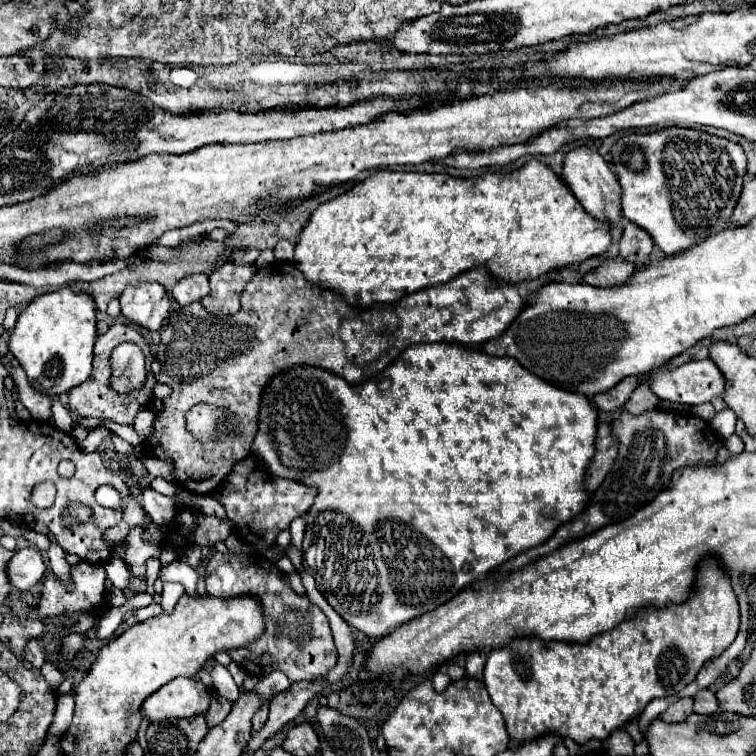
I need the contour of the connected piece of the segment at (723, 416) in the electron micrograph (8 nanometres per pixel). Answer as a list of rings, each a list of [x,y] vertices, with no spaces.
[[[724,409],[710,421],[710,425],[722,439],[728,439],[736,427],[736,413],[732,413],[732,409]]]

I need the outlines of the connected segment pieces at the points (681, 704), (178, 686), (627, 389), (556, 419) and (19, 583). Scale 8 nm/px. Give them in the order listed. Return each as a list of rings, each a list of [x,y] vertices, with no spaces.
[[[682,697],[678,701],[674,701],[660,717],[664,721],[684,721],[690,713],[692,713],[692,705],[694,705],[694,699],[692,697]]]
[[[178,677],[154,691],[140,707],[140,713],[150,721],[172,717],[192,717],[206,713],[210,705],[210,691],[200,679]]]
[[[626,377],[624,381],[620,381],[616,387],[612,387],[606,393],[600,393],[594,397],[594,403],[602,409],[602,411],[614,411],[618,407],[622,407],[630,395],[634,393],[634,389],[640,385],[638,377]]]
[[[442,341],[436,345],[412,345],[412,349],[404,349],[392,365],[356,385],[314,365],[298,365],[290,371],[276,373],[262,391],[258,433],[252,443],[252,453],[268,467],[272,475],[294,479],[318,489],[314,505],[304,515],[304,567],[316,579],[318,591],[350,627],[368,637],[380,639],[386,633],[392,633],[398,625],[444,605],[464,587],[478,581],[480,575],[498,569],[516,553],[542,545],[562,523],[576,517],[588,501],[582,481],[594,455],[594,439],[596,409],[584,395],[568,393],[546,383],[520,367],[512,357],[492,357],[480,349],[448,345],[448,341]]]
[[[34,547],[18,549],[14,557],[8,561],[8,577],[12,581],[12,587],[20,591],[28,591],[34,585],[38,585],[44,573],[46,573],[44,559],[40,551]]]

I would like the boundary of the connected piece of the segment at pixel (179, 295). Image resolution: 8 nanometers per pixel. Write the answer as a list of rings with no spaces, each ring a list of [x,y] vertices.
[[[204,273],[188,275],[188,277],[180,279],[180,281],[174,285],[174,289],[172,289],[172,295],[174,295],[174,299],[176,299],[180,305],[190,305],[190,303],[194,303],[194,301],[200,301],[200,299],[204,299],[208,293],[210,293],[208,275],[204,275]]]

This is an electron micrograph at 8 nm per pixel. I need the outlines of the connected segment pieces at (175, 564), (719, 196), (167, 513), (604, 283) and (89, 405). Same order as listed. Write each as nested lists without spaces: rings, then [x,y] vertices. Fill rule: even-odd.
[[[176,559],[168,565],[160,567],[160,581],[178,581],[186,587],[188,595],[196,595],[196,581],[198,581],[198,573],[196,569],[188,567],[184,561]]]
[[[664,127],[650,133],[622,135],[610,149],[616,161],[616,175],[622,187],[622,213],[632,223],[646,229],[664,255],[674,255],[706,237],[722,231],[730,223],[730,215],[742,191],[742,177],[746,173],[746,153],[740,143],[710,135],[700,129]]]
[[[146,487],[142,491],[142,503],[144,503],[144,509],[146,513],[150,515],[150,519],[156,523],[156,525],[170,525],[176,515],[178,515],[178,507],[174,501],[170,501],[170,497],[166,495],[160,495],[156,493],[154,489]]]
[[[604,261],[600,263],[594,271],[584,275],[584,281],[592,287],[602,287],[602,289],[612,289],[628,283],[628,279],[636,273],[636,267],[628,261]]]
[[[114,323],[114,325],[110,325],[110,329],[96,339],[92,375],[88,377],[88,381],[84,381],[82,385],[78,385],[76,389],[72,389],[72,391],[68,393],[68,407],[70,407],[70,411],[76,413],[78,417],[94,417],[94,419],[112,421],[112,423],[118,423],[118,425],[134,425],[134,419],[136,419],[140,407],[148,407],[150,401],[152,401],[152,397],[154,397],[156,377],[154,377],[154,373],[150,373],[150,363],[152,363],[152,359],[154,359],[154,355],[150,353],[150,345],[148,345],[148,341],[144,339],[144,335],[142,335],[136,327],[124,325],[124,323]],[[124,341],[132,341],[132,343],[140,345],[142,351],[144,351],[144,355],[146,355],[146,365],[148,365],[148,377],[146,377],[144,387],[132,391],[132,393],[126,395],[126,397],[116,395],[116,393],[110,389],[112,370],[110,365],[108,365],[108,359],[110,359],[112,349],[114,349],[118,343],[124,343]]]

